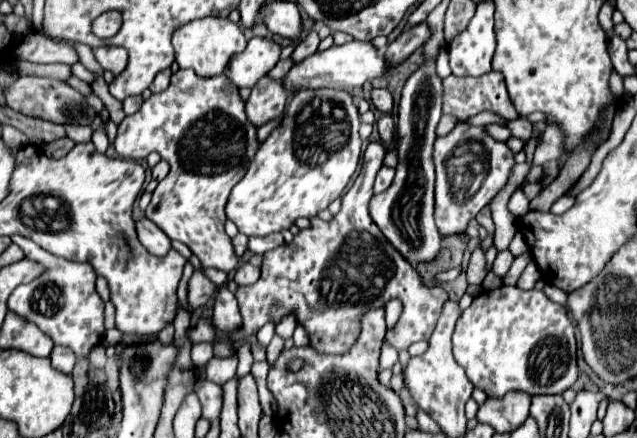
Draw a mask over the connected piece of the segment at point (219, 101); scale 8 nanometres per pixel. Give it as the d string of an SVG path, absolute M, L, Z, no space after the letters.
M180 69L172 75L172 81L166 91L152 95L142 103L142 107L134 115L124 117L124 121L118 125L118 135L114 141L118 155L124 159L146 159L152 151L156 151L162 155L164 161L170 163L170 173L158 183L152 193L146 217L158 223L170 239L188 245L190 251L200 259L204 269L214 267L226 273L236 269L238 255L234 253L232 239L224 231L224 207L232 187L246 175L250 161L260 149L260 141L256 139L256 125L248 121L244 105L246 101L240 99L238 87L226 75L218 75L212 79L196 79L194 71Z

